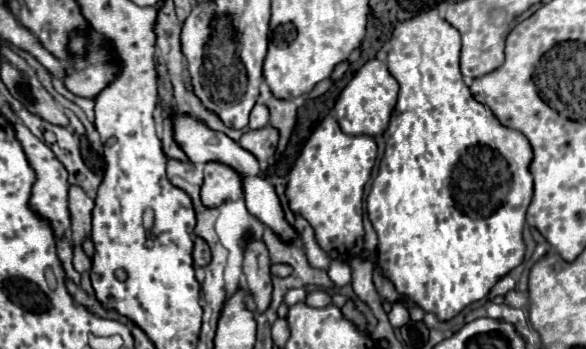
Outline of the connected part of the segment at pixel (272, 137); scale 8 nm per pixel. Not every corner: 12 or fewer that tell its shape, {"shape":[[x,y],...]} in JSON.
{"shape":[[272,126],[248,130],[238,144],[260,162],[274,156],[278,136]]}

